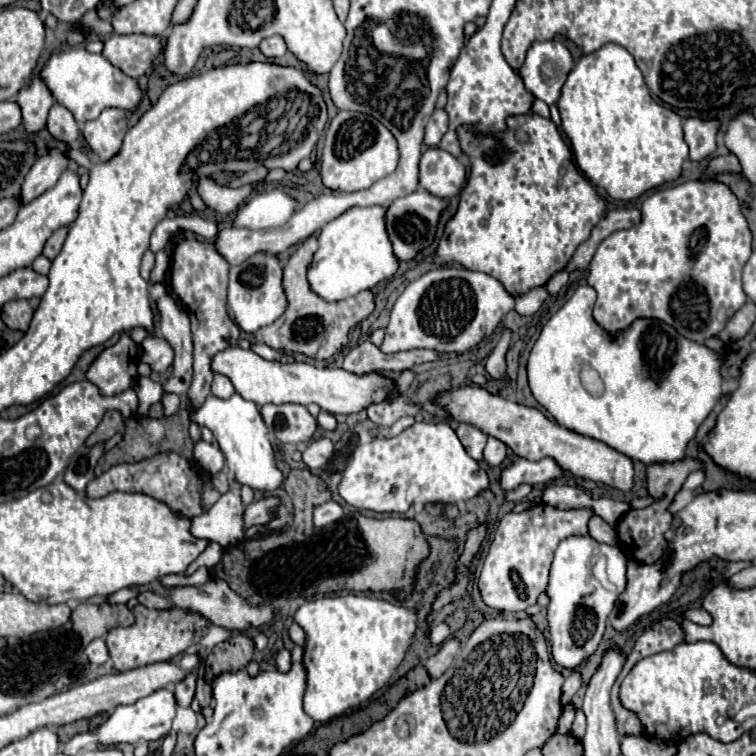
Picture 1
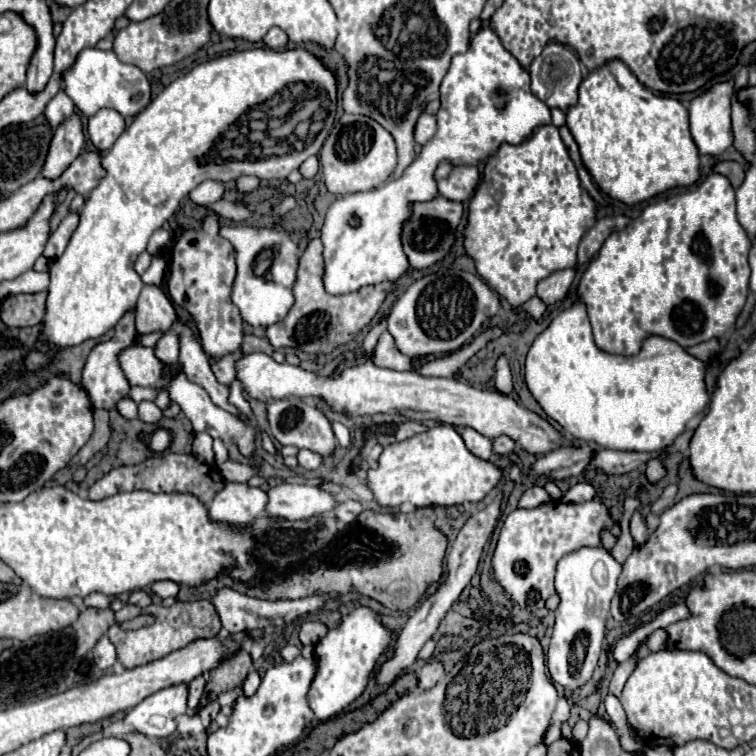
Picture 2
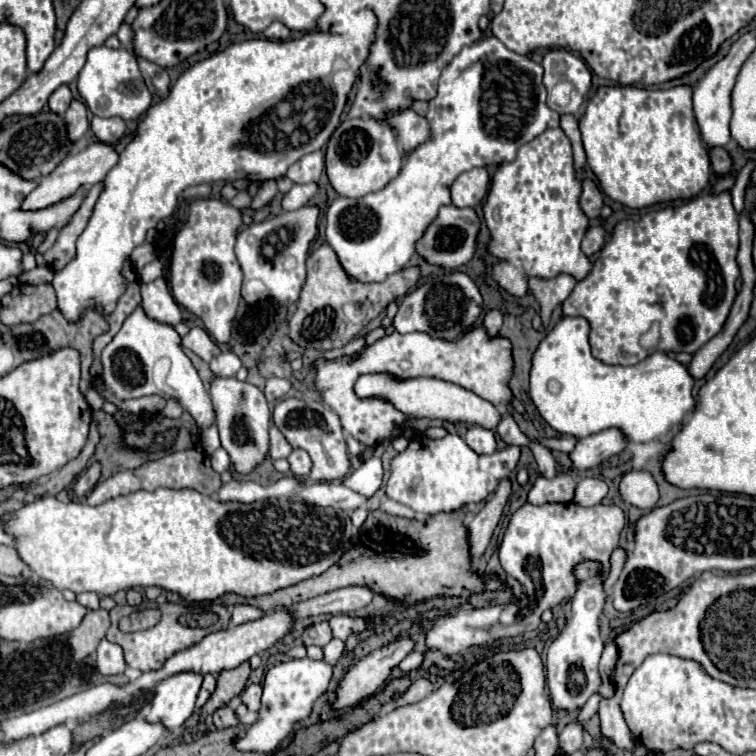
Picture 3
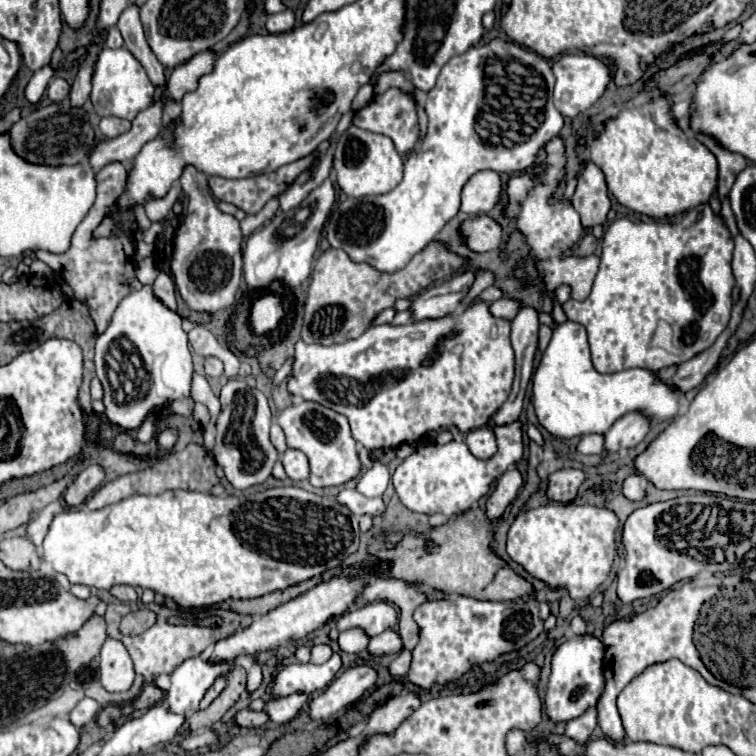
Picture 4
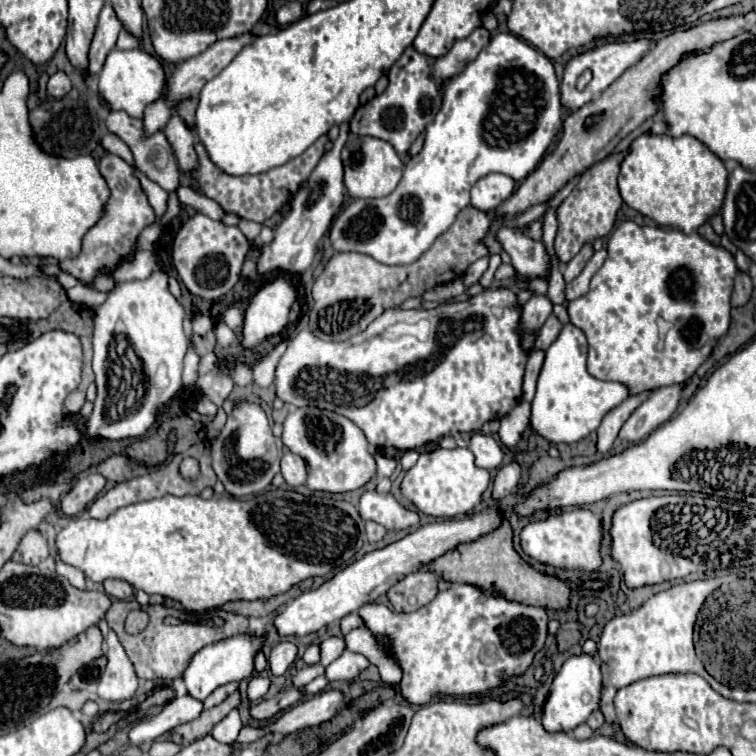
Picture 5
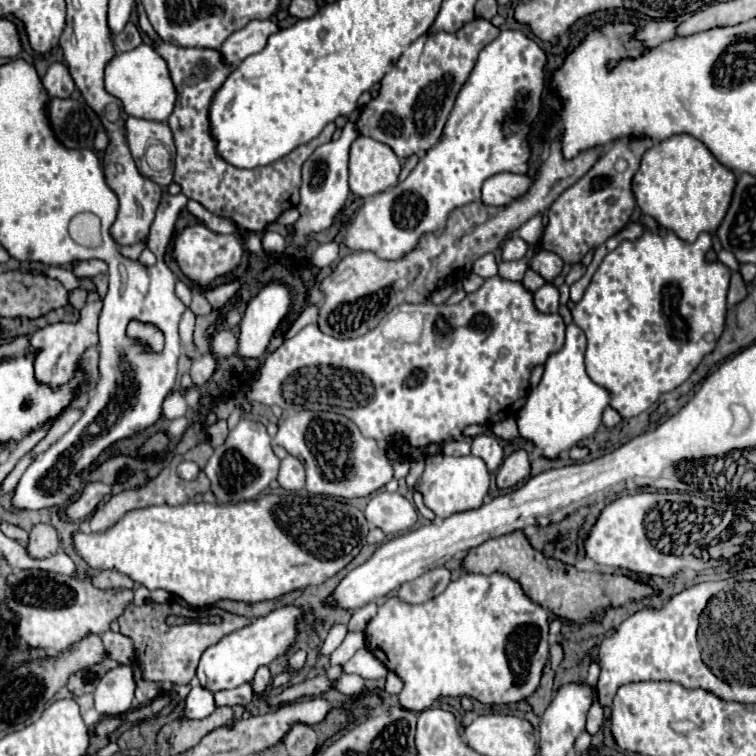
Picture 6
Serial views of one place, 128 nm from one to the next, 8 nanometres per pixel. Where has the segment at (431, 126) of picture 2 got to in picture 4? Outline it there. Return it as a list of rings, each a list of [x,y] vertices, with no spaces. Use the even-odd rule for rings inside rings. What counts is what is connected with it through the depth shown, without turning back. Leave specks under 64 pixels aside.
[[[388,88],[384,94],[378,94],[372,98],[370,104],[366,104],[362,110],[358,110],[354,114],[352,120],[354,126],[368,130],[368,132],[376,132],[376,134],[384,134],[388,136],[398,154],[406,156],[418,142],[418,114],[416,114],[416,96],[414,94],[406,94],[400,88]]]

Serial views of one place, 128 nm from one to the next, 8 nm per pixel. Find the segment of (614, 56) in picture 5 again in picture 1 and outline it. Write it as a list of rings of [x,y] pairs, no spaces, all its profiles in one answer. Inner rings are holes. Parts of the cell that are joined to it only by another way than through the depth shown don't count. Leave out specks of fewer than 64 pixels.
[[[556,40],[536,42],[526,54],[526,62],[520,68],[520,76],[528,92],[548,106],[560,100],[560,88],[574,68],[574,58],[570,50]]]

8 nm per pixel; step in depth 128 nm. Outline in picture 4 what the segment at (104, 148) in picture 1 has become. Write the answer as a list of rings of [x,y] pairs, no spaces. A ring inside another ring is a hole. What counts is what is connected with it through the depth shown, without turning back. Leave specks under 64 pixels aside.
[[[108,116],[108,118],[102,118],[100,120],[100,130],[106,138],[116,138],[124,132],[128,132],[128,128],[132,126],[130,120],[124,120],[124,118],[116,118],[116,116]]]

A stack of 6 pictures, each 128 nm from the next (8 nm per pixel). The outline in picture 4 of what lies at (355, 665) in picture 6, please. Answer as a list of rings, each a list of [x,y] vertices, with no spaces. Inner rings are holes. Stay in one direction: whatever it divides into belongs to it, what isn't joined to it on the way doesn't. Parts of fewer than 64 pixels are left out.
[[[334,652],[334,656],[316,666],[316,664],[292,664],[292,666],[284,666],[278,676],[276,676],[276,684],[274,684],[274,696],[288,696],[292,692],[306,692],[312,694],[314,690],[322,690],[326,688],[332,678],[338,674],[338,670],[342,668],[342,658],[338,652]]]

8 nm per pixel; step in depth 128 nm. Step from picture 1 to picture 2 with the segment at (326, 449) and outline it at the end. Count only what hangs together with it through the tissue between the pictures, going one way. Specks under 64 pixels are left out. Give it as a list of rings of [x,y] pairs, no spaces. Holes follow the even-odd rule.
[[[300,450],[298,452],[298,464],[306,470],[316,470],[322,464],[322,456],[310,452],[310,450]]]

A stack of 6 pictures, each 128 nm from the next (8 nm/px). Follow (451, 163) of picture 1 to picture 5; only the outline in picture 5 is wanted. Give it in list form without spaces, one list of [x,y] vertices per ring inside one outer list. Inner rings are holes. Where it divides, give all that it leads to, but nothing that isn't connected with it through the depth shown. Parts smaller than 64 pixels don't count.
[[[488,174],[474,184],[470,204],[478,210],[494,210],[514,192],[514,184],[516,182],[510,176]]]

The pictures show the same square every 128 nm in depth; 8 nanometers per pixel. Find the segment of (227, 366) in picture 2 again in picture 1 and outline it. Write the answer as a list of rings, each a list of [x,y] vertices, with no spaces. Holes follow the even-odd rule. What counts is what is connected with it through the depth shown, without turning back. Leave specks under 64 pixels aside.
[[[214,374],[214,382],[212,382],[212,394],[218,398],[230,398],[234,394],[234,386],[226,376]]]

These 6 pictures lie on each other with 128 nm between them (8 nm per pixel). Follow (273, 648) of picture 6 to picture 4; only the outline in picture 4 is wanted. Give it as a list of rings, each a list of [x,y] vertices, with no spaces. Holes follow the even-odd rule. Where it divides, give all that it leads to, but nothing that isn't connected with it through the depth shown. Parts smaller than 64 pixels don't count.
[[[192,656],[184,660],[170,676],[172,686],[166,692],[164,702],[174,712],[196,712],[204,692],[218,676],[226,676],[234,666],[236,660],[228,660],[228,664],[208,664],[208,658],[204,656]]]

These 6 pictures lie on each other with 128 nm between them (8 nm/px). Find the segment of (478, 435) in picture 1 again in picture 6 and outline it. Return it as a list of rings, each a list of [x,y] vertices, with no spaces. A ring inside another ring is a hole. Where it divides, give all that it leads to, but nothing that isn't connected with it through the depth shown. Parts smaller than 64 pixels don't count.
[[[480,434],[480,436],[476,436],[472,440],[472,454],[482,458],[490,472],[496,470],[502,464],[502,460],[504,460],[502,446],[498,444],[494,434]]]

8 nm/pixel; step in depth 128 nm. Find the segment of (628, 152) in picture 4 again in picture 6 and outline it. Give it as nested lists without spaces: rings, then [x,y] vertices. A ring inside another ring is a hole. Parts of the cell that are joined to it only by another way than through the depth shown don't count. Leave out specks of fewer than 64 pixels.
[[[678,134],[654,144],[642,156],[640,170],[632,182],[632,192],[644,214],[652,216],[660,226],[676,232],[684,242],[692,242],[702,232],[716,232],[732,202],[734,186],[734,172],[722,166],[700,140],[688,134]]]

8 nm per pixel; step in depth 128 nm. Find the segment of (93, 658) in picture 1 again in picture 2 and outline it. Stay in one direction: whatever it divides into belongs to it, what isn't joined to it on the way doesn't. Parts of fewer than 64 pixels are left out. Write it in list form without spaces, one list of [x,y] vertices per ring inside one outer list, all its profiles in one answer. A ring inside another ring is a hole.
[[[102,636],[92,652],[94,652],[94,662],[96,662],[96,666],[100,670],[108,670],[108,668],[114,666],[114,662],[116,662],[116,646],[108,640],[108,636]]]

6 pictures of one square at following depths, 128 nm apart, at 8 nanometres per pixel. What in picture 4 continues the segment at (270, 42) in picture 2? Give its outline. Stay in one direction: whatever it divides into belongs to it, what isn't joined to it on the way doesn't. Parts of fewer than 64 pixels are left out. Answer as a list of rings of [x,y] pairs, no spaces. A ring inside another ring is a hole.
[[[288,8],[288,10],[284,10],[284,12],[272,14],[272,16],[268,18],[268,22],[266,22],[266,28],[268,28],[268,32],[272,32],[272,34],[280,34],[280,32],[292,30],[294,24],[296,24],[296,14],[294,14],[294,10]]]

